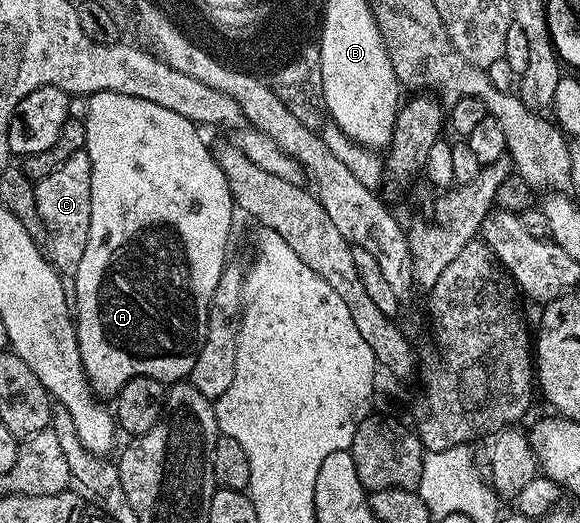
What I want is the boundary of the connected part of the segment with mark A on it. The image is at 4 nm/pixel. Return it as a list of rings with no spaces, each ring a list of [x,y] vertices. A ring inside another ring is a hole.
[[[101,91],[87,97],[89,115],[85,118],[87,144],[85,151],[91,164],[91,214],[89,215],[89,243],[85,243],[85,255],[73,275],[75,296],[73,298],[73,332],[79,344],[81,368],[87,372],[91,388],[103,399],[114,398],[119,388],[134,377],[152,377],[164,383],[179,383],[190,374],[193,363],[205,343],[209,303],[213,299],[213,290],[217,288],[217,279],[227,266],[229,254],[227,244],[231,241],[231,220],[237,214],[237,206],[231,198],[229,183],[215,161],[212,146],[203,142],[200,130],[194,121],[177,115],[177,111],[168,111],[149,103],[149,99],[137,99],[133,95],[121,95],[113,91]]]

